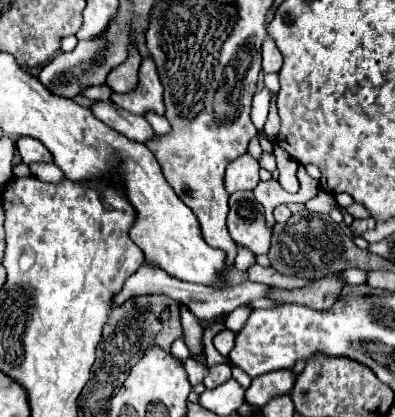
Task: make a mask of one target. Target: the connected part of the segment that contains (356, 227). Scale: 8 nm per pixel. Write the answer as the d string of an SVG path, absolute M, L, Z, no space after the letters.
M366 218L366 220L354 220L354 222L350 224L350 230L352 230L352 234L354 234L354 236L360 236L362 232L372 230L374 226L376 226L376 222L374 222L372 218Z

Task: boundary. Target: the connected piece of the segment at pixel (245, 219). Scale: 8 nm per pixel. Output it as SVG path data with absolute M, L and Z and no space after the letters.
M240 190L230 196L228 230L236 244L250 248L256 256L266 254L270 248L272 230L266 230L264 208L254 200L250 190Z

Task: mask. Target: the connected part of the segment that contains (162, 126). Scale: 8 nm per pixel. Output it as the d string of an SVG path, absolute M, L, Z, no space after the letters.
M152 112L152 114L146 114L144 118L152 124L152 128L154 128L156 134L168 134L170 132L170 122L164 116L158 116L158 114Z

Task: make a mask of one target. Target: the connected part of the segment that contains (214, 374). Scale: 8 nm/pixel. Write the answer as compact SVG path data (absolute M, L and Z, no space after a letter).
M216 364L216 366L210 368L208 376L204 378L204 386L206 388L216 388L218 384L222 384L222 382L226 382L230 378L232 378L230 376L230 366L228 364Z

